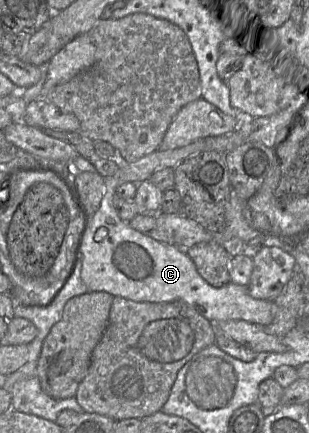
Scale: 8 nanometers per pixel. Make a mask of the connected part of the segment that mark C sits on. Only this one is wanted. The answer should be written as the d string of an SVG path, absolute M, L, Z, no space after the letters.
M108 188L99 209L88 218L82 233L81 279L89 291L107 292L135 302L183 302L215 324L226 320L243 320L267 327L275 316L273 301L255 299L246 286L228 283L213 287L199 274L184 250L172 243L160 243L122 221Z

